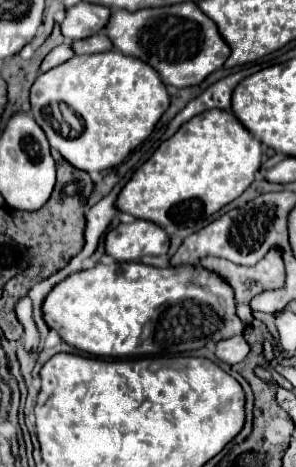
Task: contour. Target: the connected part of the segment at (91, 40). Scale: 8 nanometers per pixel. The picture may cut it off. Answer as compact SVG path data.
M99 31L97 35L93 37L87 37L87 39L81 39L81 41L75 41L71 43L75 53L77 55L85 55L85 53L103 53L103 51L109 51L113 49L113 43L111 39L107 37L105 31Z

